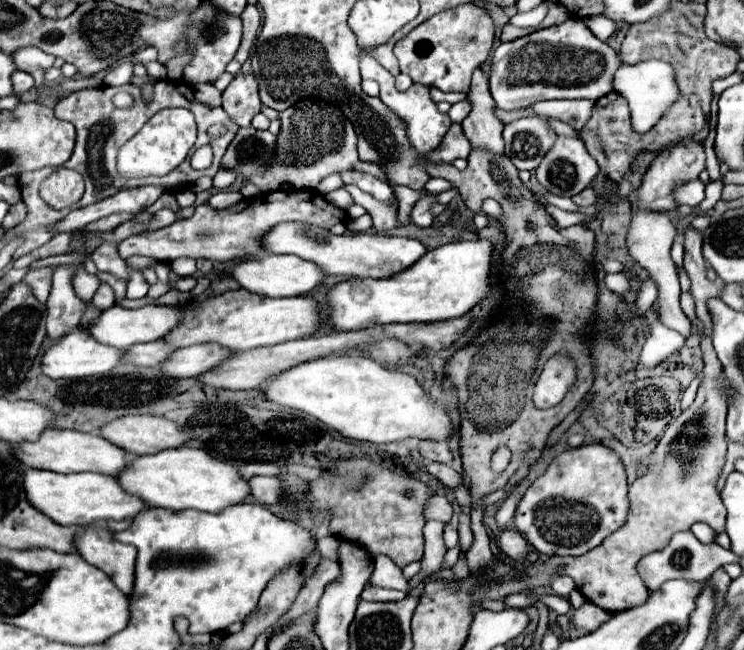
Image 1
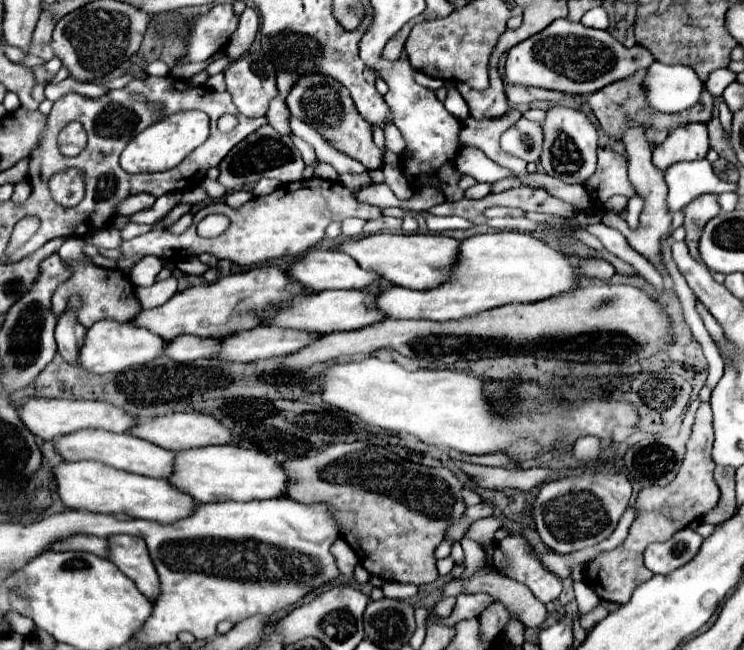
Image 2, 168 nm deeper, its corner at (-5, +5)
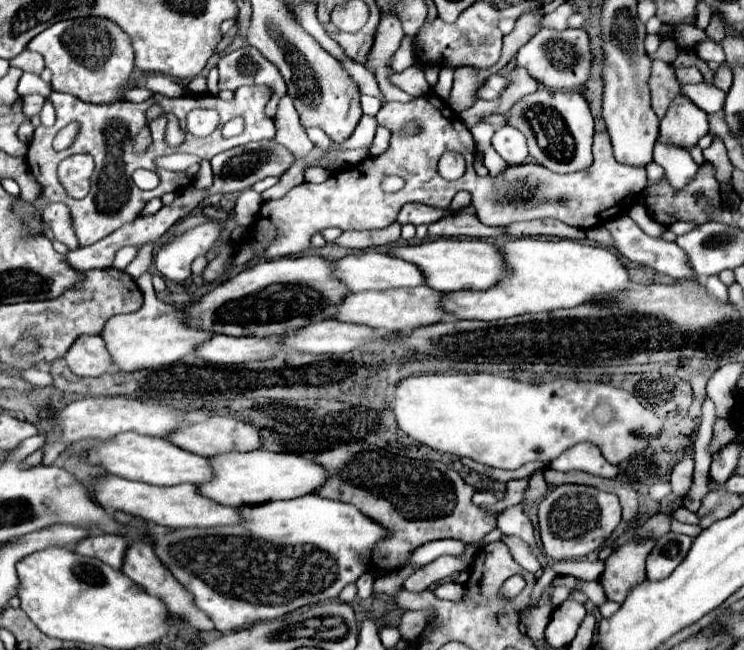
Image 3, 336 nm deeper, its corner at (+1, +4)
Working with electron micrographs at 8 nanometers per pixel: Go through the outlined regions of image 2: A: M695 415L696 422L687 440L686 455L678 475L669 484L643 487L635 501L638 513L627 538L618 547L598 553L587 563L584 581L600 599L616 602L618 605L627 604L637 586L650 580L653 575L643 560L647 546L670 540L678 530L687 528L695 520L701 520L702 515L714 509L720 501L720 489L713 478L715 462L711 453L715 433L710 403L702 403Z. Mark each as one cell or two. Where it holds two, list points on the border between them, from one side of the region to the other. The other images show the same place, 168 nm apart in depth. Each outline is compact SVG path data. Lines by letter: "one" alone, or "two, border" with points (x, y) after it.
A: one

